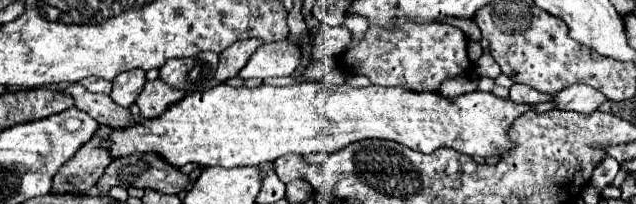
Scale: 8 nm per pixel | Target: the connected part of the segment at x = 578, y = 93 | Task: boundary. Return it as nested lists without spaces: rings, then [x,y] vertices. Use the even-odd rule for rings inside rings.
[[[571,85],[551,97],[553,97],[555,109],[579,111],[579,113],[593,113],[595,109],[599,109],[601,103],[607,101],[605,95],[601,95],[601,91],[597,91],[589,85]]]

